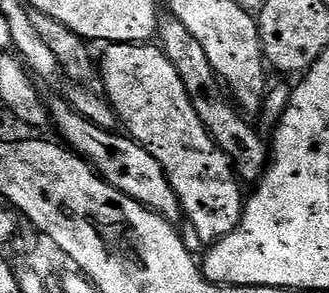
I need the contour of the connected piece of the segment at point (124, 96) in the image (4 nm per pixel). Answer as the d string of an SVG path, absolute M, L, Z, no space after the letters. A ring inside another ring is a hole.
M109 43L104 46L105 54L99 57L99 77L101 73L101 85L104 96L107 98L110 105L113 106L113 112L117 114L118 122L123 126L124 132L133 140L146 149L151 155L155 155L155 159L159 159L159 163L163 167L163 171L167 175L167 179L171 183L171 187L175 191L175 195L181 204L181 212L184 220L189 220L189 225L198 233L199 236L205 240L205 243L212 243L218 241L220 237L227 236L231 230L241 222L241 215L243 212L243 193L241 197L242 182L237 176L237 172L233 170L233 162L230 161L228 155L213 142L213 137L205 130L205 124L199 119L197 108L193 106L193 101L189 97L186 78L181 77L179 70L173 66L173 61L161 49L156 49L156 44L153 43L134 43L131 45L118 45L116 43Z

